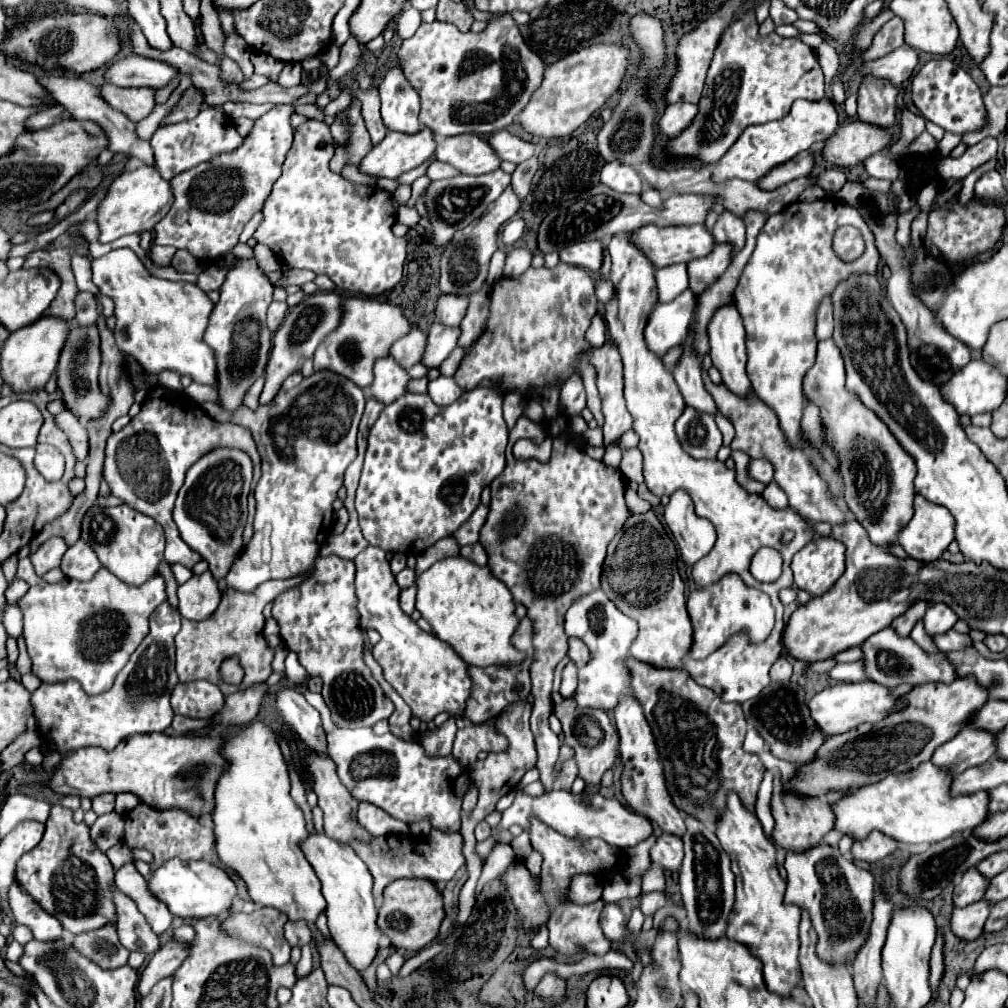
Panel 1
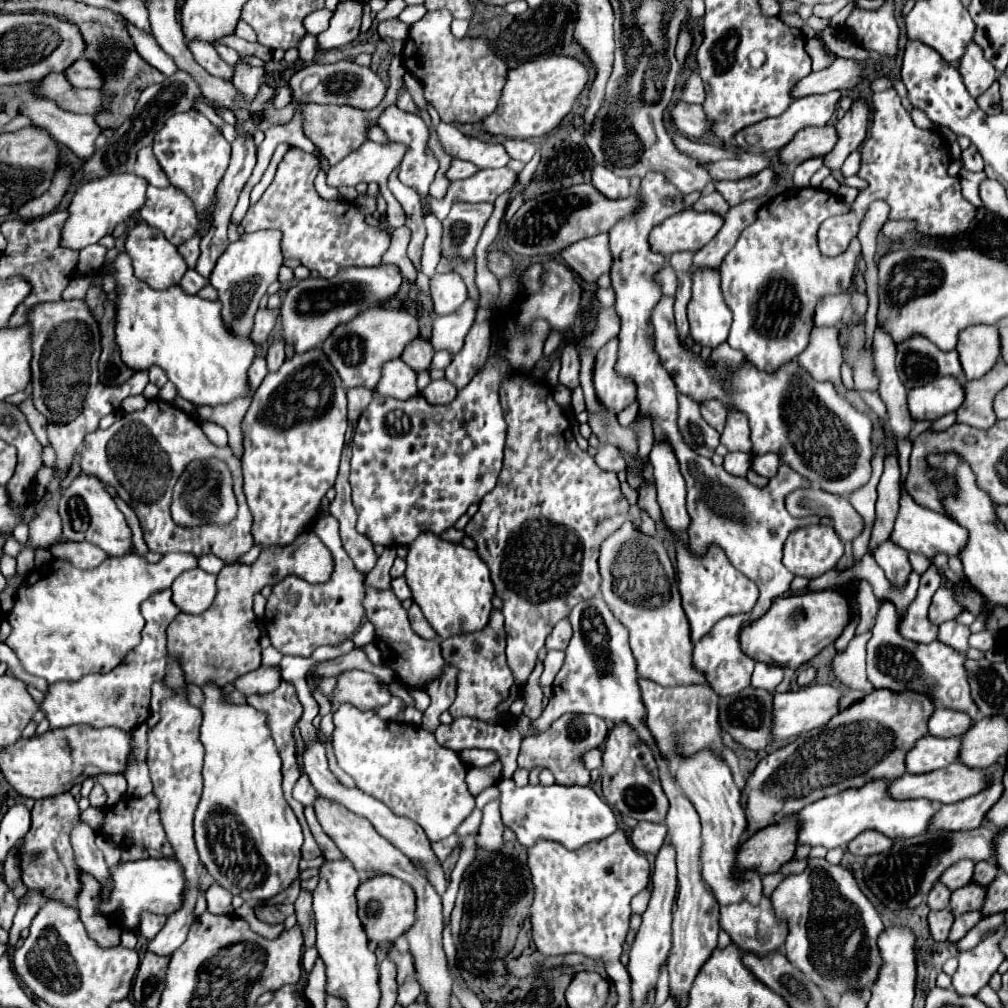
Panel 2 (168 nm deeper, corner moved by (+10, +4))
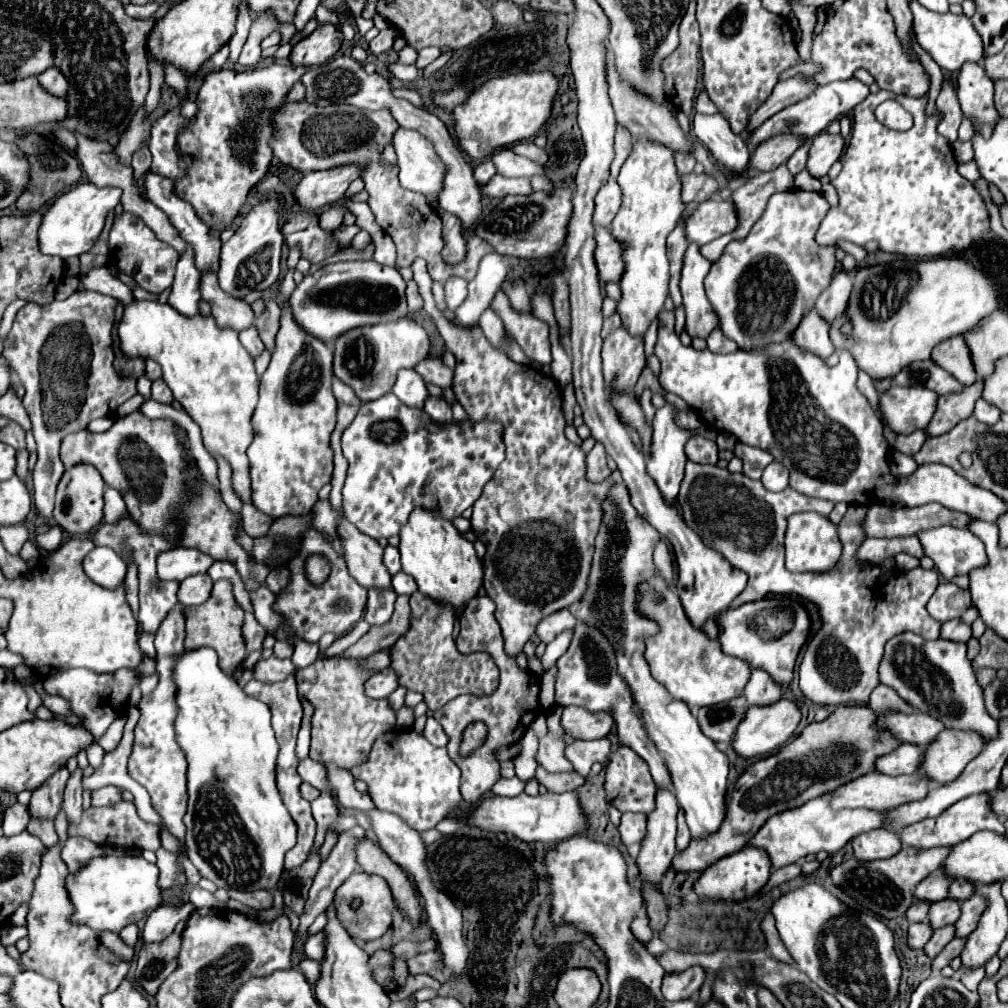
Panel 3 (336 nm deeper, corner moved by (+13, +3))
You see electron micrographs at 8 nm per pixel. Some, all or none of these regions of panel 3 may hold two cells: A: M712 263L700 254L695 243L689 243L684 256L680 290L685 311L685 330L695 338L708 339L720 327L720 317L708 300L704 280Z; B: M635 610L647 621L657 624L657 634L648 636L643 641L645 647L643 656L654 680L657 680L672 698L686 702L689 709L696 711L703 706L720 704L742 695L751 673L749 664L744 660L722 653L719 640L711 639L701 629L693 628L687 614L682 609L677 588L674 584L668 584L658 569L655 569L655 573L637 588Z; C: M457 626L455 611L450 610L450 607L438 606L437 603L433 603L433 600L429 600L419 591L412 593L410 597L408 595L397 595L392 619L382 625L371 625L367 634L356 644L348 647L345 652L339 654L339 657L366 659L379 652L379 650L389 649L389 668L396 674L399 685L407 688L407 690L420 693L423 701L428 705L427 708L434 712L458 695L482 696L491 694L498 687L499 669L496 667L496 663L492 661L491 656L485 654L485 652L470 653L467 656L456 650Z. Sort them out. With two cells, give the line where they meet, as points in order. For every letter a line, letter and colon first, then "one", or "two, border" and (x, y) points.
A: one
B: one
C: two, border (409, 597), (408, 606), (410, 611), (407, 630), (393, 642), (389, 649)

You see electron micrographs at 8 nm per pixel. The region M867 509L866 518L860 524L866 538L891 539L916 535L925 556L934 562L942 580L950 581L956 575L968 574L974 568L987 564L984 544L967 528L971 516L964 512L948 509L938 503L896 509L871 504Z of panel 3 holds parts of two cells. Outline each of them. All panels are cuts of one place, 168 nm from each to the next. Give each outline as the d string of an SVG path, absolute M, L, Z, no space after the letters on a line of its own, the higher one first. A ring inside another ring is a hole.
M931 503L922 506L891 508L887 505L871 504L868 506L866 518L862 520L862 530L866 538L898 538L903 536L912 536L922 530L950 525L955 528L967 528L971 516L948 509L941 504Z
M945 525L915 534L925 556L934 562L942 580L965 575L987 564L984 544L968 528Z

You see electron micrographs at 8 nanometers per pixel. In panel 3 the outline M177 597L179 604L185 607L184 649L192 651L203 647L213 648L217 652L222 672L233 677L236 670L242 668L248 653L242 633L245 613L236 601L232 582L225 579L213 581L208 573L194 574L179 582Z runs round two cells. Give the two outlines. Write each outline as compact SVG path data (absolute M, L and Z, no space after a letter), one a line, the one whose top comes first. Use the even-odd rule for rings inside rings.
M208 573L194 574L179 582L177 593L179 604L184 607L195 607L204 604L210 598L213 589L213 578Z
M225 579L214 581L210 598L204 604L185 607L183 616L185 618L184 649L192 651L203 647L213 648L217 652L222 672L233 677L236 670L242 668L248 653L242 633L245 613L236 601L232 582Z

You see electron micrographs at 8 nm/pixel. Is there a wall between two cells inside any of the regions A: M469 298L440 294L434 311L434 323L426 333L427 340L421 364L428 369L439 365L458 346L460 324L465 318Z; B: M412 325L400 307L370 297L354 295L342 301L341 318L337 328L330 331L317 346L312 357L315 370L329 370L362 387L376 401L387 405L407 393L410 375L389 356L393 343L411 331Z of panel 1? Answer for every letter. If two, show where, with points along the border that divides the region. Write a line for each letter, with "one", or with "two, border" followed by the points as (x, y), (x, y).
A: two, border (434, 322), (440, 322), (445, 326), (459, 327)
B: two, border (388, 356), (379, 357), (375, 361), (372, 366), (372, 381), (365, 390)

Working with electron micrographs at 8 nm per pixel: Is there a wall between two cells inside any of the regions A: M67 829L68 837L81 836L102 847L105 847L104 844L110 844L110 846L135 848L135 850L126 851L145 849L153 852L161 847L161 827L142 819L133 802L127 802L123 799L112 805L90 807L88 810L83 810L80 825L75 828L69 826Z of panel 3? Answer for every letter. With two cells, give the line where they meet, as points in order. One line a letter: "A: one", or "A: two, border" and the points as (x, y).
A: one

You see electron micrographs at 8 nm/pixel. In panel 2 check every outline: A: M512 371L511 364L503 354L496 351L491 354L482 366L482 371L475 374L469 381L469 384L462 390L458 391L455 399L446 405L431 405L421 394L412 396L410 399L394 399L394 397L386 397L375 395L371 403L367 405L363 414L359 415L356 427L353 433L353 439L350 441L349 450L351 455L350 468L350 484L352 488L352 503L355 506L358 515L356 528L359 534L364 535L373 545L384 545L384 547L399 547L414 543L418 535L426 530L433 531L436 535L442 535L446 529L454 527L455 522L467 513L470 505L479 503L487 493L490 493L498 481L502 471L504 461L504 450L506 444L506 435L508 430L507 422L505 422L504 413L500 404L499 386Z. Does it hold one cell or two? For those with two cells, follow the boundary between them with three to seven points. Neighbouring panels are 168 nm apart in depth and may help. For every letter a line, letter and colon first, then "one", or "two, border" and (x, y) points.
A: one

